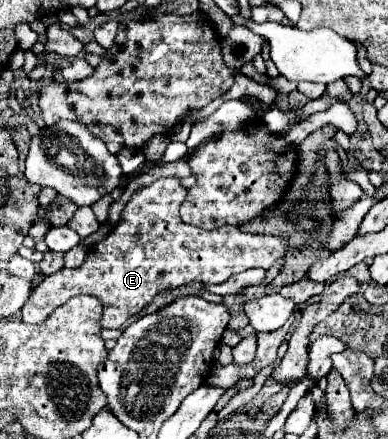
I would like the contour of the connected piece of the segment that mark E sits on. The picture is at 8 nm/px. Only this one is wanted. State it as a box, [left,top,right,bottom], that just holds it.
[23,178,287,330]

